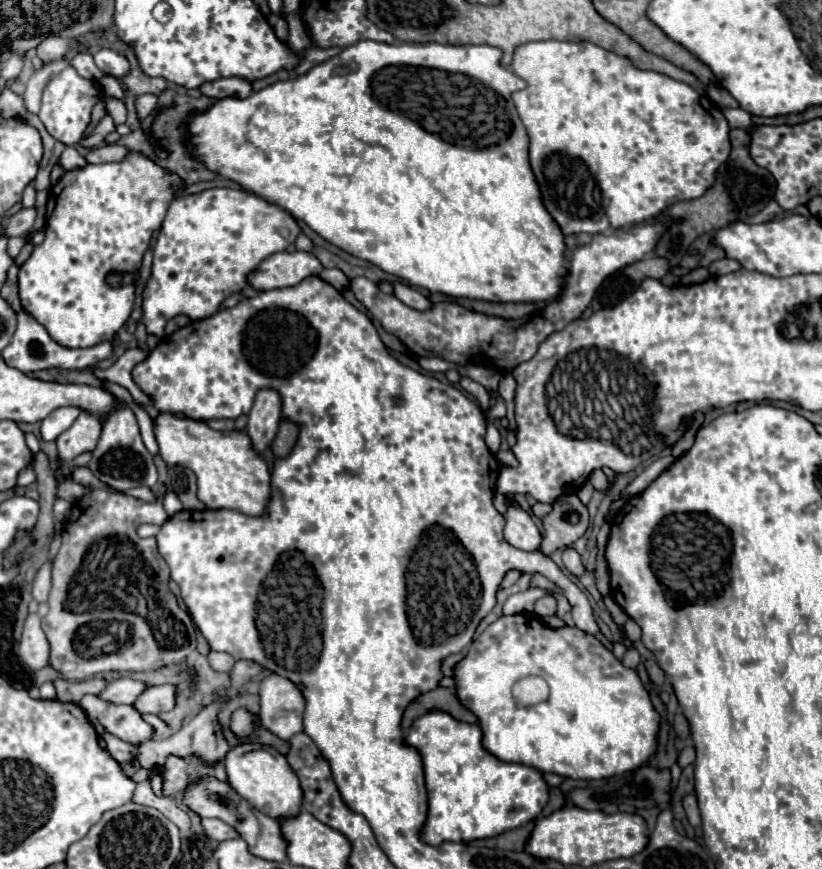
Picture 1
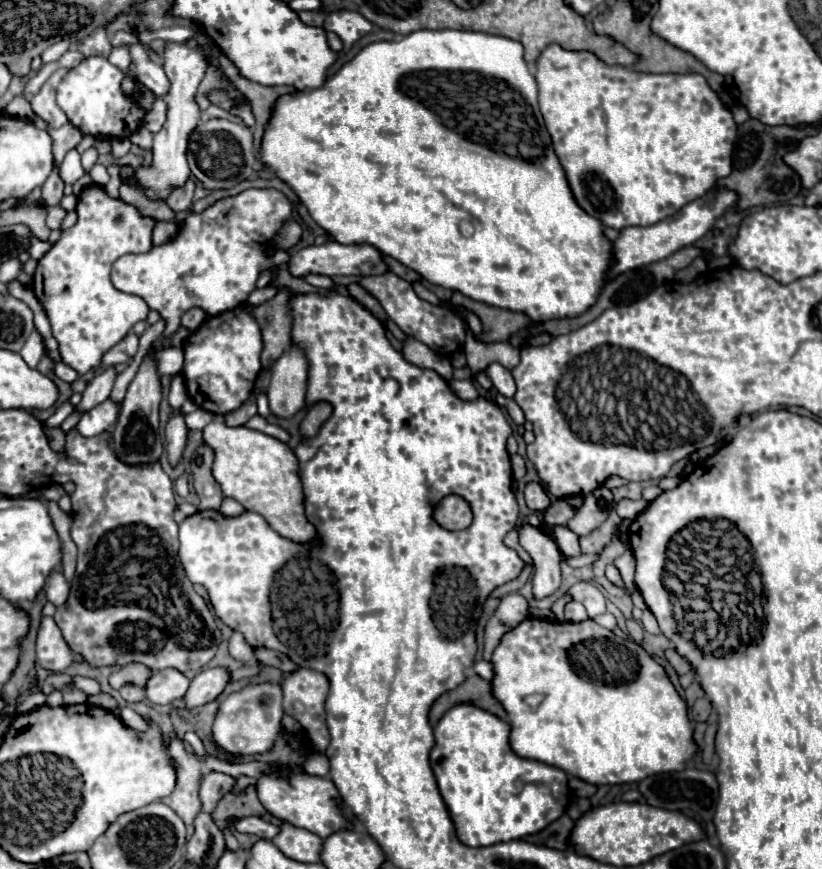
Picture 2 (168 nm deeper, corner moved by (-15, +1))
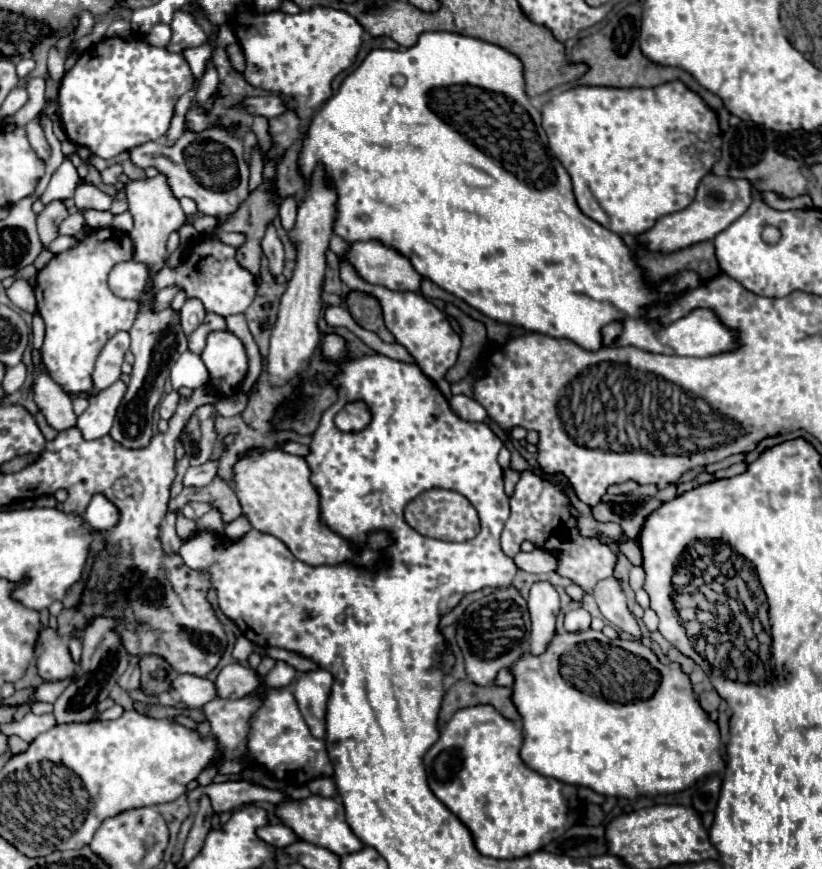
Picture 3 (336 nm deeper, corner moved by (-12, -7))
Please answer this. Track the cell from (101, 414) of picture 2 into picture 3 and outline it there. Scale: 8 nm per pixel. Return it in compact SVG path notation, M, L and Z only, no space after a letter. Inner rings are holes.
M117 380L107 390L89 398L89 408L77 420L77 428L81 430L85 440L97 440L109 434L123 394L125 394L125 384Z

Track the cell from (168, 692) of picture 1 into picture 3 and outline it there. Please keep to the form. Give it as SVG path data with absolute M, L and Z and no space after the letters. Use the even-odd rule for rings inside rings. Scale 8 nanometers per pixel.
M235 662L221 668L215 678L215 684L219 698L243 698L245 694L253 692L261 684L261 680L257 680L255 670Z

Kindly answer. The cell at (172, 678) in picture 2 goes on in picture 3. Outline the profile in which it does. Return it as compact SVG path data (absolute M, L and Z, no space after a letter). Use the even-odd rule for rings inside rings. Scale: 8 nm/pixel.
M179 674L173 678L171 688L181 696L181 702L189 708L199 708L205 702L215 698L213 682L193 676L193 674Z

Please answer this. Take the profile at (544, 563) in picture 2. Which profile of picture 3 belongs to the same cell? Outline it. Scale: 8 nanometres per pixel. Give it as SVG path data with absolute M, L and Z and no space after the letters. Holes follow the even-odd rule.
M535 582L527 598L531 616L531 654L541 654L555 636L555 616L559 612L559 594L549 582Z

